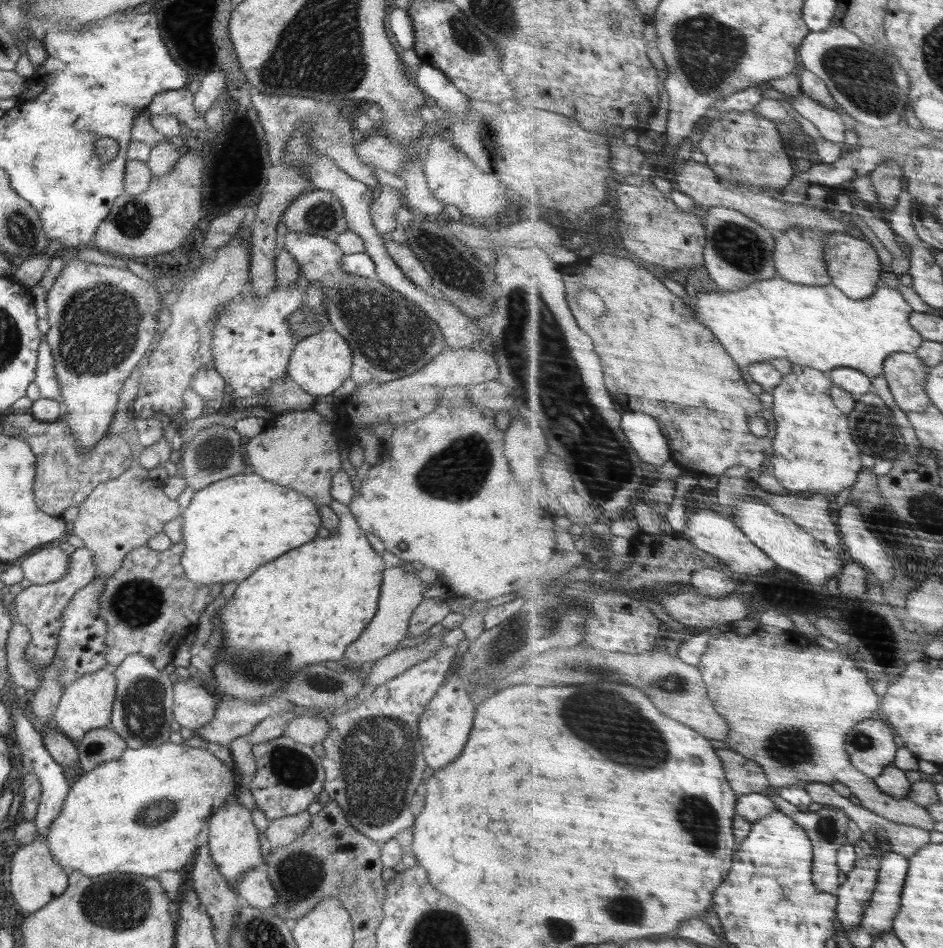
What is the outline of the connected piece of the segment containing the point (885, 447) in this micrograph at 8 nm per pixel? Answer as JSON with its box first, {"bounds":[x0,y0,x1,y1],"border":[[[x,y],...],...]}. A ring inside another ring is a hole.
{"bounds":[849,392,908,462],"border":[[[870,392],[858,397],[857,408],[849,415],[849,420],[852,436],[855,436],[856,444],[860,446],[863,453],[894,462],[894,460],[899,460],[904,451],[908,450],[898,421],[895,420],[892,410],[880,394]]]}

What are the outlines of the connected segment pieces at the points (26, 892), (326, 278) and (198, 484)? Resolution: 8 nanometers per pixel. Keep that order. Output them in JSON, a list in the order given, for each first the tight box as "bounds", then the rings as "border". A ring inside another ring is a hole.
[{"bounds":[10,836,68,915],"border":[[[38,836],[30,844],[20,847],[13,855],[10,866],[10,894],[21,915],[31,915],[61,896],[68,887],[65,869],[52,858],[44,837]]]},{"bounds":[283,231,442,386],"border":[[[288,231],[283,247],[296,259],[301,278],[310,282],[315,280],[321,286],[331,328],[348,342],[352,350],[351,379],[356,386],[408,376],[442,352],[442,332],[418,306],[377,280],[354,277],[339,270],[343,252],[335,241],[308,232]],[[390,338],[398,342],[398,350],[396,344],[390,344]]]},{"bounds":[180,425,247,491],"border":[[[211,425],[202,428],[192,441],[185,443],[181,450],[180,462],[187,487],[196,491],[202,490],[218,480],[245,472],[247,467],[242,458],[242,451],[240,451],[241,437],[241,434],[232,427]]]}]

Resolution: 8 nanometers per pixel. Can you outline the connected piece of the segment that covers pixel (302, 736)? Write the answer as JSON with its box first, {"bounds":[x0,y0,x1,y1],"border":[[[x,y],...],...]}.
{"bounds":[283,715,330,747],"border":[[[298,715],[286,723],[283,735],[294,742],[313,747],[316,743],[326,740],[328,730],[330,724],[327,719]]]}

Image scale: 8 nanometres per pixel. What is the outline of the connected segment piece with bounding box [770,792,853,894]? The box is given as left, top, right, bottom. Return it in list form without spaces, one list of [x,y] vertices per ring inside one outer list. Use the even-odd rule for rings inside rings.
[[[770,792],[770,799],[774,800],[774,802],[780,806],[781,811],[788,813],[790,817],[793,817],[809,832],[810,838],[812,838],[815,846],[813,871],[817,888],[824,892],[839,894],[843,886],[842,882],[840,882],[842,869],[840,869],[839,865],[839,852],[840,848],[849,842],[848,832],[850,832],[850,824],[852,824],[853,819],[842,809],[838,807],[833,808],[832,806],[823,808],[823,810],[819,812],[800,812],[798,805],[786,800],[782,795],[776,792]]]

